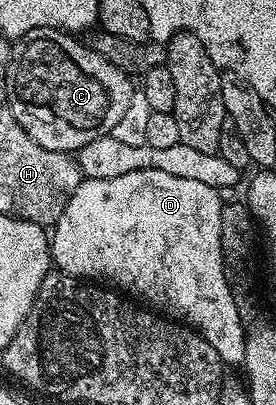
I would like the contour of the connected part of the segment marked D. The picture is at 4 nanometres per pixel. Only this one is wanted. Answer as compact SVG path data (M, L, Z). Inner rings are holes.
M144 169L115 179L82 180L67 207L63 207L63 215L59 215L57 224L52 226L52 264L69 277L116 286L122 294L194 329L215 347L222 362L240 366L245 359L247 325L239 319L231 287L225 278L221 250L222 204L222 194L207 187L207 183L179 179L179 175L167 175L167 171Z

